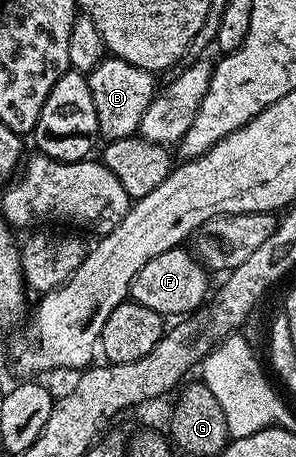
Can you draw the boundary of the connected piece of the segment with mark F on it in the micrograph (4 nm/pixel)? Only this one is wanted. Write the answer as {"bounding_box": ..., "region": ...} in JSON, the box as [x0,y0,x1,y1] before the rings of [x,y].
{"bounding_box":[130,247,209,318],"region":[[[187,247],[171,248],[166,250],[166,254],[158,254],[158,258],[150,258],[150,262],[146,262],[142,270],[138,270],[132,283],[130,298],[136,304],[150,306],[150,310],[154,310],[159,316],[172,315],[176,316],[172,318],[180,318],[185,314],[195,313],[205,303],[209,295],[207,275],[209,273],[204,265]]]}

